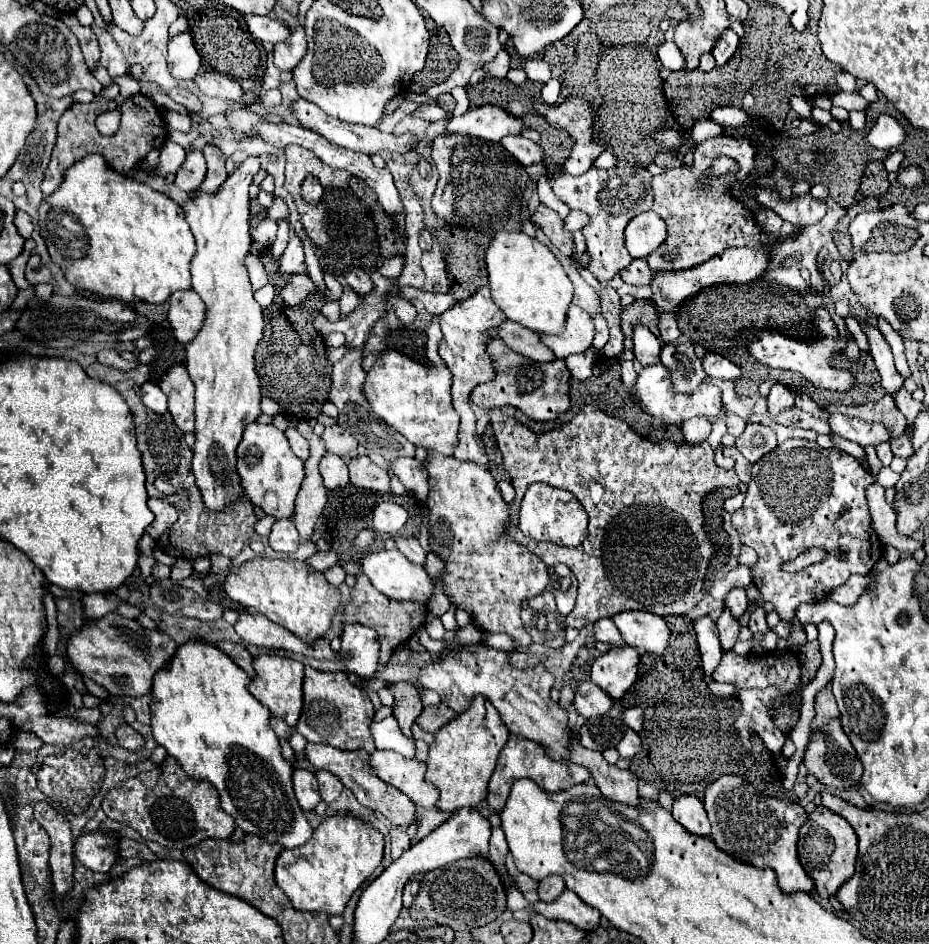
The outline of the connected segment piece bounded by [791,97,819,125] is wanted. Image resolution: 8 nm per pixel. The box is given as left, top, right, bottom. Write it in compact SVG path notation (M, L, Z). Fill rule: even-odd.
M793 97L793 99L791 99L791 109L793 109L801 119L807 119L807 121L811 121L813 125L819 125L819 123L813 119L813 115L811 115L811 109L813 109L811 99L805 99L805 97Z

